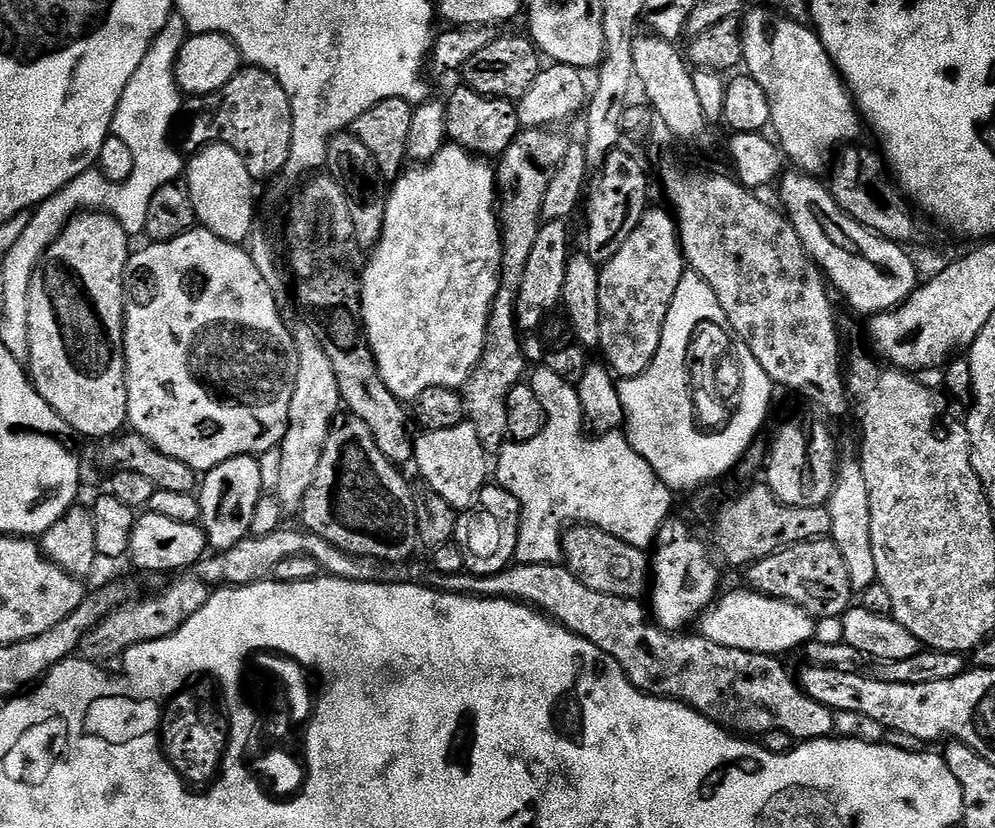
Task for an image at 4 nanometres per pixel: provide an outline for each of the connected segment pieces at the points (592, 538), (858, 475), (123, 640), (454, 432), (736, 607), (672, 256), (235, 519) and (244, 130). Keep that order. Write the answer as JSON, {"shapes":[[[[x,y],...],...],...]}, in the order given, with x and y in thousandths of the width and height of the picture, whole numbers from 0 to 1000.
{"shapes":[[[[582,632],[568,641],[563,658],[567,665],[566,685],[575,691],[577,698],[581,698],[581,703],[585,703],[585,708],[589,708],[593,713],[601,713],[601,717],[613,717],[617,722],[629,722],[630,725],[643,725],[646,721],[646,715],[648,719],[652,714],[652,668],[641,659],[633,659],[633,655],[621,650],[619,644],[610,643],[593,633]]],[[[863,554],[843,557],[840,587],[830,612],[836,636],[834,650],[842,659],[842,669],[846,669],[846,679],[850,679],[850,693],[854,693],[856,714],[860,717],[869,715],[873,708],[881,704],[881,699],[878,659],[874,656],[874,597]]],[[[185,693],[174,700],[177,702],[167,707],[158,720],[126,727],[117,738],[106,744],[82,771],[78,784],[79,791],[101,804],[106,801],[104,797],[113,797],[116,792],[117,796],[124,793],[127,785],[143,775],[155,775],[159,771],[167,771],[175,766],[196,739],[203,737],[211,719],[211,710],[193,693]]],[[[472,511],[452,514],[452,519],[422,522],[416,531],[416,565],[422,569],[421,579],[459,616],[474,610],[492,580],[492,551],[487,546],[480,524]]],[[[729,714],[715,734],[710,736],[702,750],[703,767],[734,785],[750,785],[778,793],[783,793],[784,787],[796,787],[804,781],[807,784],[819,769],[816,767],[820,763],[821,750],[801,729],[768,720],[764,715],[747,714]]],[[[652,249],[633,287],[625,292],[625,302],[603,324],[601,370],[605,399],[602,424],[607,425],[611,444],[623,457],[644,454],[653,437],[657,437],[673,365],[677,365],[681,341],[685,341],[689,327],[679,267],[676,257],[667,251]]],[[[255,551],[231,553],[207,571],[199,589],[201,600],[200,632],[208,645],[209,656],[214,663],[234,662],[237,656],[252,644],[255,616],[265,593],[261,558]]],[[[245,80],[219,115],[206,116],[198,126],[201,126],[198,130],[184,132],[179,150],[182,180],[200,181],[210,171],[231,176],[247,196],[254,220],[271,219],[287,199],[293,184],[295,147],[287,109],[283,109],[279,94],[262,82]]]]}

